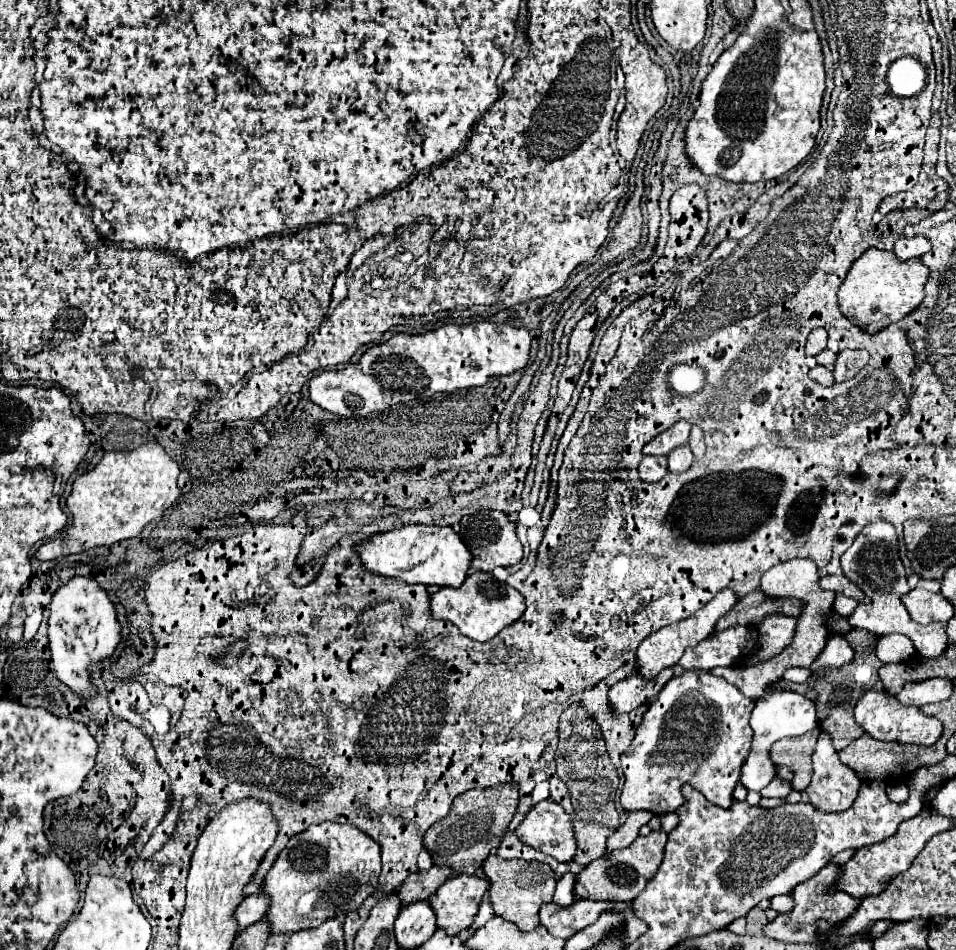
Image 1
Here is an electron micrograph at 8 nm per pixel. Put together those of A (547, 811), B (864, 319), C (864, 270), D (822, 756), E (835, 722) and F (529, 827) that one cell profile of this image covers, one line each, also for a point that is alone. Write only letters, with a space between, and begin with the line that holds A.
A F
B C
D
E

